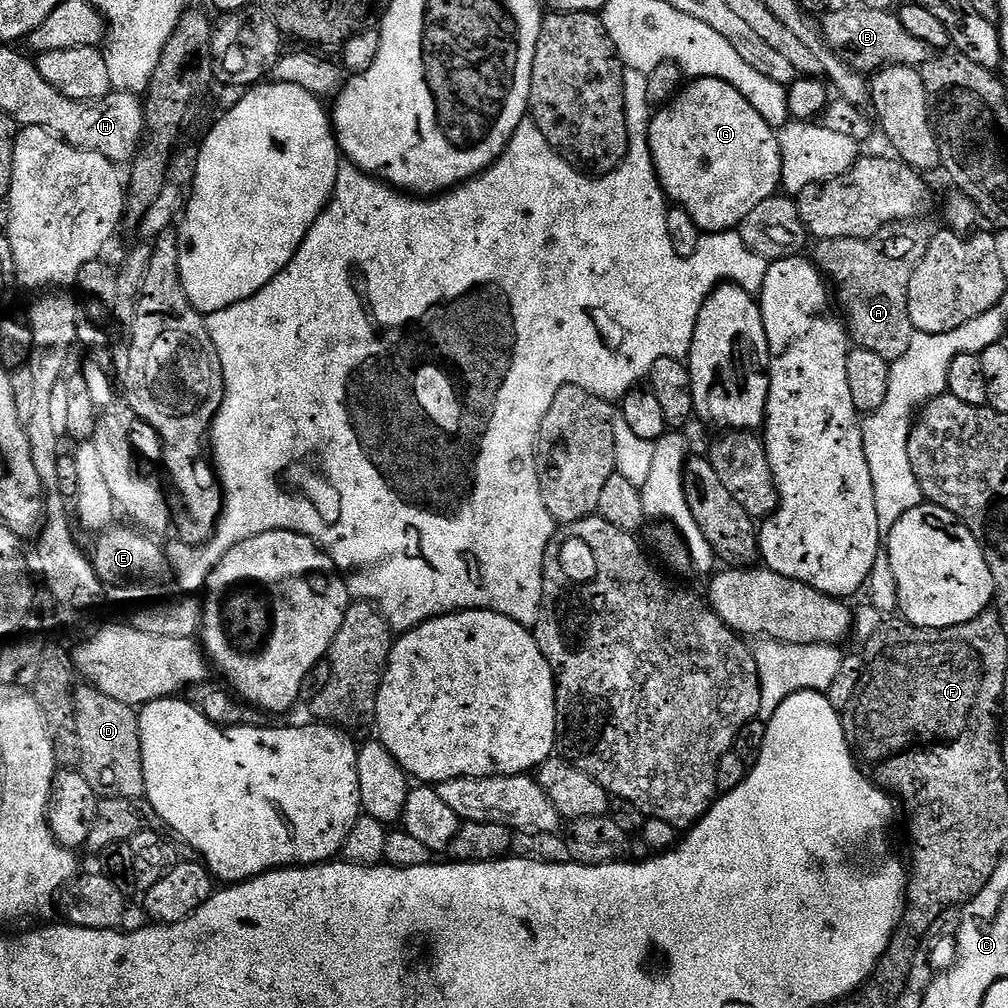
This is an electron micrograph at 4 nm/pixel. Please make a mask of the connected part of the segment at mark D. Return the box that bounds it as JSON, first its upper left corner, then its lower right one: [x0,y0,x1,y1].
[74,686,144,800]

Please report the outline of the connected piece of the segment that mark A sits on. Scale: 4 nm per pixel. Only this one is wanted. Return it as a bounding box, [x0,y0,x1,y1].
[815,222,930,361]

